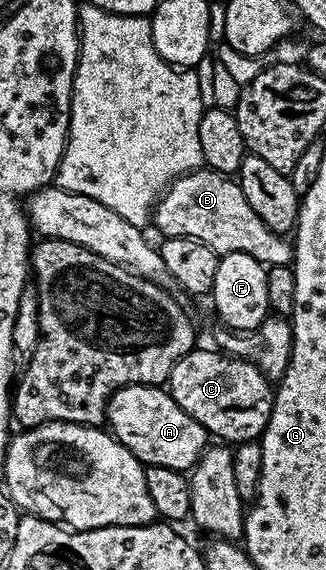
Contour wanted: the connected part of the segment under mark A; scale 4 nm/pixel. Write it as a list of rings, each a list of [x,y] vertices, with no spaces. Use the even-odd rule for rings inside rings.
[[[134,383],[116,391],[106,406],[106,423],[114,438],[146,467],[189,472],[208,446],[206,428],[176,405],[169,390],[158,385]]]

